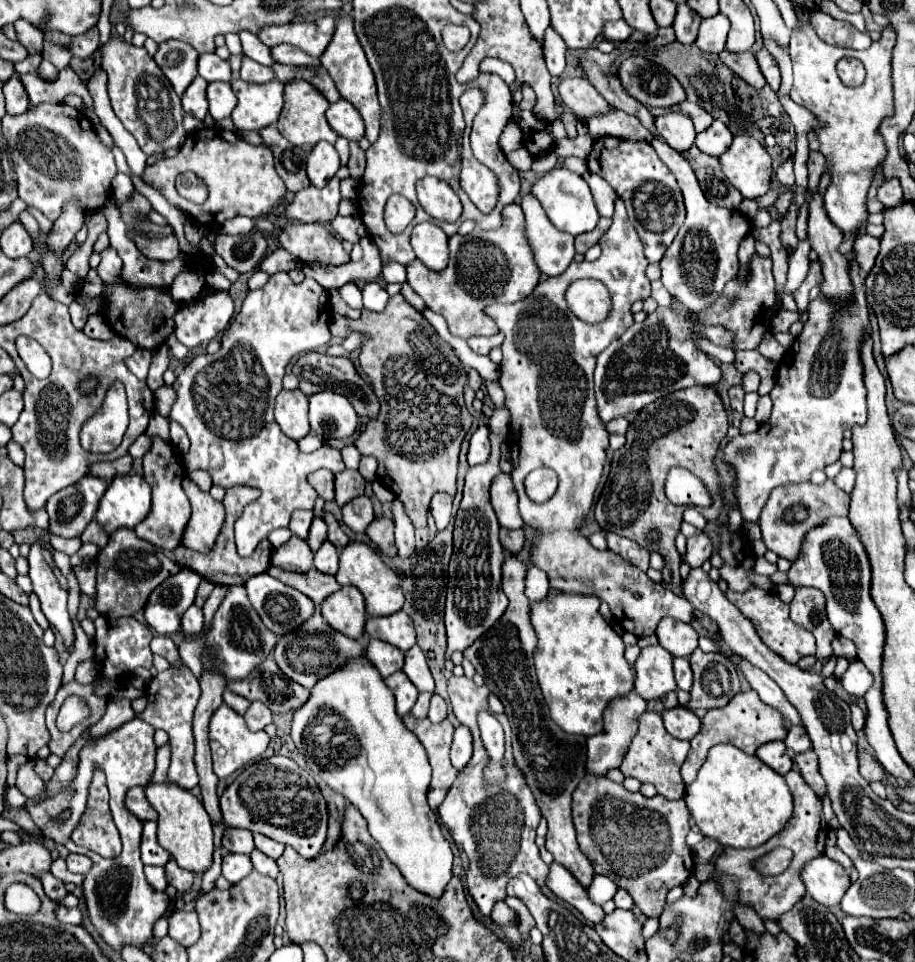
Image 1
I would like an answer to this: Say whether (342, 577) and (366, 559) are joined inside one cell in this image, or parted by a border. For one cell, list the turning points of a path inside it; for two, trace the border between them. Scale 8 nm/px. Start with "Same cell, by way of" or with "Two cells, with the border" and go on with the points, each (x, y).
Same cell, by way of (351, 561)

